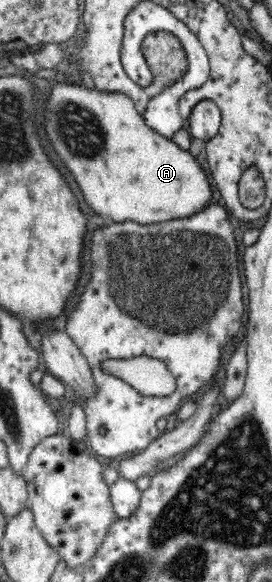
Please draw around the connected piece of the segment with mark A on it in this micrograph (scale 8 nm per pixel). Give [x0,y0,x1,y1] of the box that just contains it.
[42,83,212,224]

